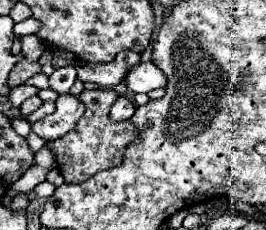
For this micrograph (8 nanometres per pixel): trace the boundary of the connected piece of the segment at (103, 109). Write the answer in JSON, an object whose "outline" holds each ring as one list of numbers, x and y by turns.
{"outline":[[84,89,78,95,78,99,86,107,86,111,80,117,80,121,76,123,76,127,72,131,68,131,64,137,46,143,46,147,52,151,52,155,58,163,64,183,78,185,78,183,84,183,88,177,96,175,98,171,120,165,124,159,126,147,132,141,136,141,138,127,134,127,134,123,130,119,118,121,118,123,110,119,110,107,118,96,114,89,92,89,92,91]]}

